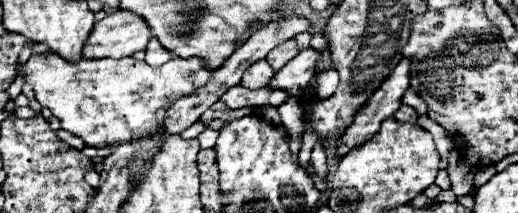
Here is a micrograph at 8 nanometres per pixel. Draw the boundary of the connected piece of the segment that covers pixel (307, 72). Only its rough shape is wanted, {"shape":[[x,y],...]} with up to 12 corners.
{"shape":[[299,52],[273,74],[269,88],[301,96],[319,52]]}

